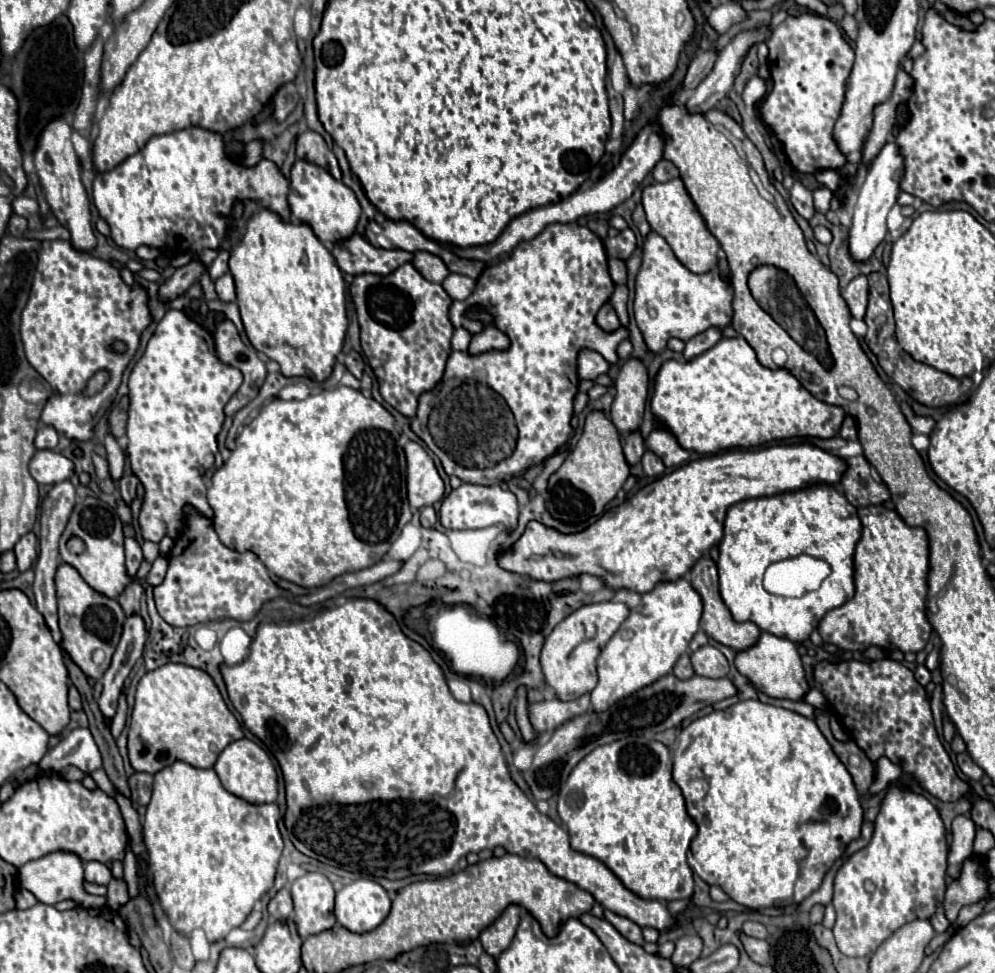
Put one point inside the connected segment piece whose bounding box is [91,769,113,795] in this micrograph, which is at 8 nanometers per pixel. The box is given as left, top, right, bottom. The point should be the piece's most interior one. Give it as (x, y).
(101, 779)

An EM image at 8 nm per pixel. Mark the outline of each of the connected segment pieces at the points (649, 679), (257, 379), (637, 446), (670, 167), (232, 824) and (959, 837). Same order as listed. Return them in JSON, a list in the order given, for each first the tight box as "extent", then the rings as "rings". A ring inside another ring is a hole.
[{"extent":[591,577,701,711],"rings":[[[683,577],[677,581],[661,581],[651,593],[643,593],[641,603],[631,609],[621,629],[611,637],[597,659],[599,683],[591,691],[593,709],[605,711],[611,703],[667,675],[697,633],[701,607],[701,595]],[[625,631],[631,631],[631,637],[625,637]]]},{"extent":[213,321,267,415],"rings":[[[221,321],[213,333],[217,355],[223,363],[237,367],[243,373],[243,385],[225,407],[225,415],[235,415],[249,401],[253,401],[267,377],[265,361],[253,347],[247,347],[231,321]]]},{"extent":[623,429,647,465],"rings":[[[639,429],[631,431],[629,435],[625,435],[625,439],[623,439],[623,453],[625,453],[625,459],[627,459],[629,465],[635,465],[645,451],[647,451],[647,445],[645,445],[645,439],[641,437]]]},{"extent":[653,159,679,181],"rings":[[[661,159],[661,161],[655,165],[655,169],[653,169],[653,177],[655,177],[655,181],[669,181],[669,179],[679,177],[679,171],[677,171],[677,167],[675,167],[671,161]]]},{"extent":[143,761,283,941],"rings":[[[175,761],[155,773],[153,797],[143,817],[143,837],[149,851],[149,871],[155,891],[167,919],[177,931],[189,933],[201,927],[209,941],[219,941],[247,919],[255,901],[273,887],[275,869],[283,851],[277,821],[277,803],[255,805],[225,791],[213,769],[197,769],[185,761]]]},{"extent":[949,815,975,877],"rings":[[[957,815],[953,819],[953,841],[949,849],[949,877],[959,875],[961,863],[973,855],[973,841],[975,841],[975,823],[969,817]]]}]

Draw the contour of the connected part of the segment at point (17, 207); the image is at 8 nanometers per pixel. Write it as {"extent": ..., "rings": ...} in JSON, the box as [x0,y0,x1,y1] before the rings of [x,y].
{"extent":[13,197,39,217],"rings":[[[17,197],[13,201],[13,211],[21,217],[27,217],[27,215],[35,215],[39,213],[39,205],[35,199],[29,199],[29,197]]]}

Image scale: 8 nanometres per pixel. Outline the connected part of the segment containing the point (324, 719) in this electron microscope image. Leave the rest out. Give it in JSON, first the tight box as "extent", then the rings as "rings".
{"extent":[221,599,673,929],"rings":[[[351,599],[345,605],[325,611],[317,615],[313,621],[299,621],[299,623],[261,623],[257,627],[257,635],[251,643],[249,657],[235,665],[227,667],[221,665],[221,673],[227,685],[229,699],[233,707],[241,713],[241,719],[245,727],[255,733],[265,747],[275,755],[283,779],[285,779],[285,791],[287,791],[287,813],[285,813],[285,827],[289,831],[289,839],[293,845],[327,865],[341,867],[351,873],[367,875],[367,877],[387,877],[387,879],[403,879],[411,873],[415,875],[445,875],[451,873],[451,869],[457,865],[461,857],[467,857],[467,853],[479,853],[483,849],[495,849],[503,847],[507,853],[515,853],[519,857],[535,857],[545,863],[545,867],[557,875],[563,877],[581,889],[589,891],[605,909],[611,909],[617,915],[623,915],[631,921],[635,921],[641,927],[655,927],[655,929],[667,929],[673,925],[673,917],[669,915],[667,907],[653,899],[641,899],[633,891],[625,889],[625,885],[595,857],[577,853],[569,845],[569,833],[561,829],[555,821],[551,821],[547,815],[541,815],[535,803],[517,787],[517,783],[511,779],[511,773],[505,763],[505,755],[501,751],[501,745],[491,729],[489,717],[481,705],[475,703],[461,703],[457,701],[445,681],[445,675],[441,667],[433,661],[429,651],[421,647],[419,643],[407,639],[393,617],[393,613],[387,611],[385,605],[381,605],[375,599]]]}

